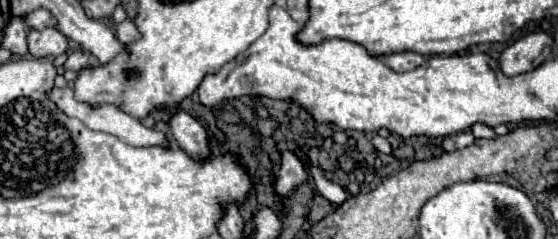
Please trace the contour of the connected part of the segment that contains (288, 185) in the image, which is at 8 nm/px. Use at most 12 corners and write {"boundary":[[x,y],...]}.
{"boundary":[[282,152],[276,192],[286,196],[308,182],[304,164],[292,152]]}

